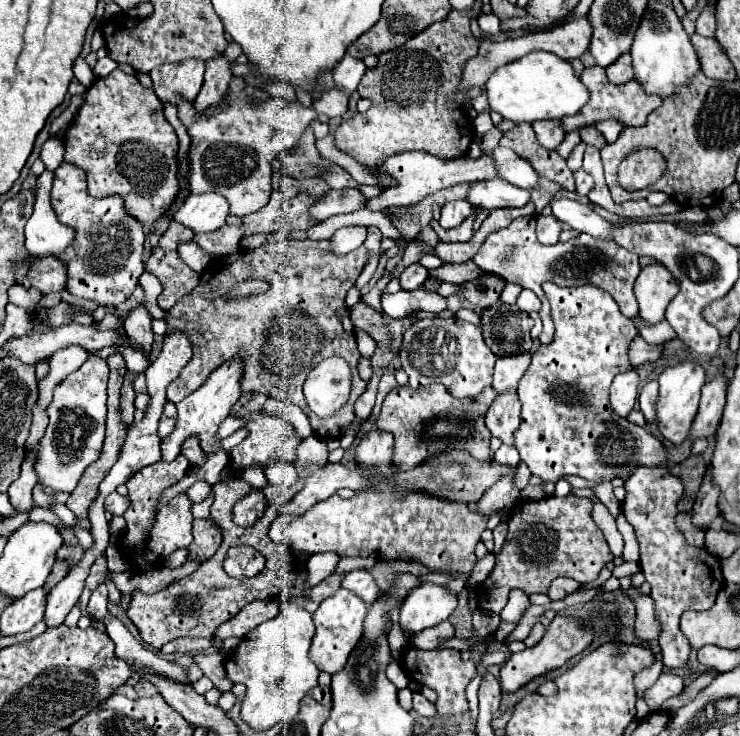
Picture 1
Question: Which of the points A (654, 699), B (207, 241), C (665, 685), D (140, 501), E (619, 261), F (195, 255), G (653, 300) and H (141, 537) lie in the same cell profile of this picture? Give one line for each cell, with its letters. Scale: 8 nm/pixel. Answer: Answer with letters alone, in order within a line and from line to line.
A C
B
D H
E
F
G

